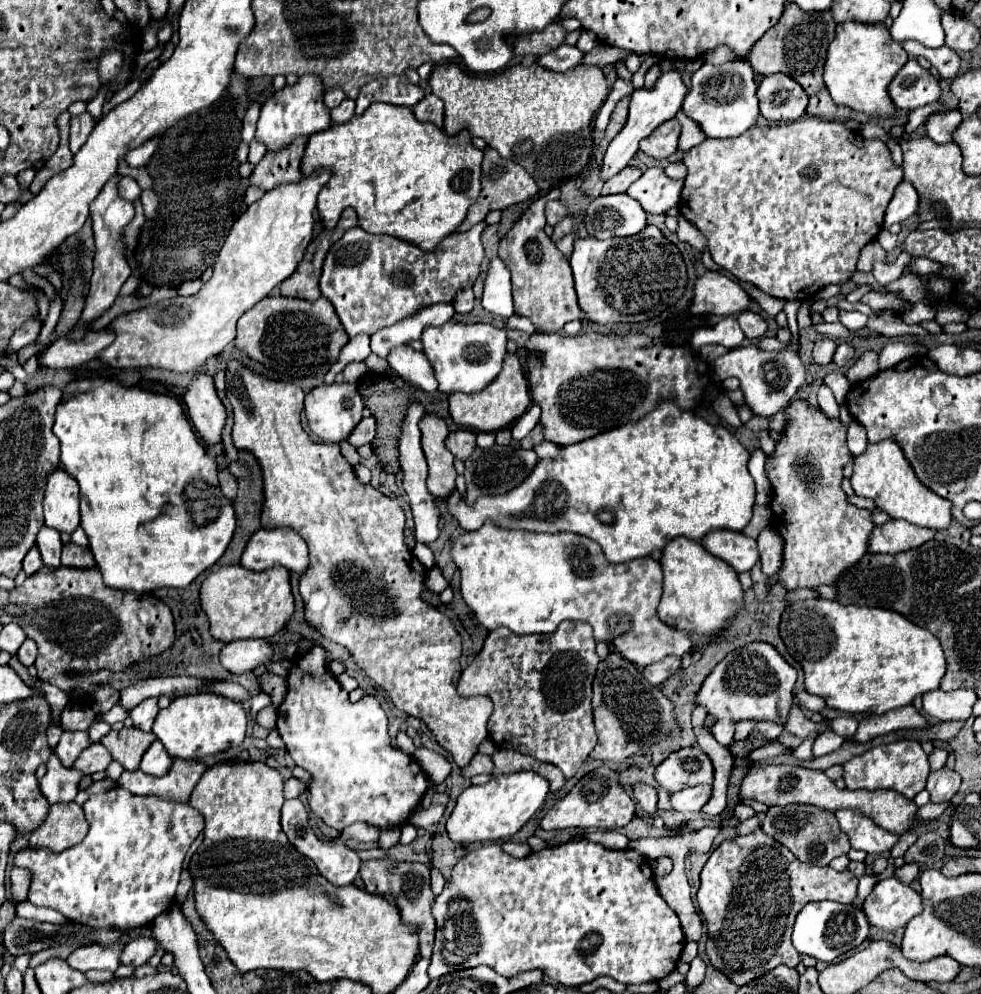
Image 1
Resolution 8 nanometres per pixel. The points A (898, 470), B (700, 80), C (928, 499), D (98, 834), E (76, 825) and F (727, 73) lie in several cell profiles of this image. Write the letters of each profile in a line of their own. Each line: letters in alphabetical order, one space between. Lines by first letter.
A C
B F
D
E

